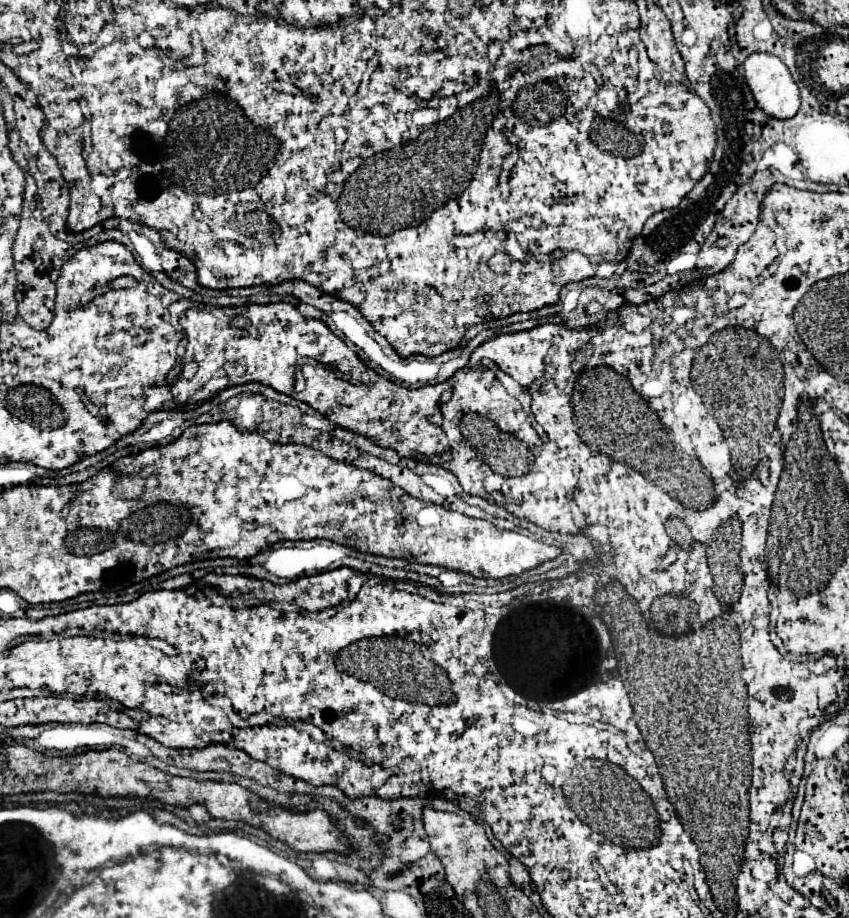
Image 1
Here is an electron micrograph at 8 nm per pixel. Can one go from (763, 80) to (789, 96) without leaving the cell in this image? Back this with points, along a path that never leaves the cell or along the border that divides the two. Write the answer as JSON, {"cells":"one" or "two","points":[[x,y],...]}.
{"cells":"one","points":[[776,84]]}

